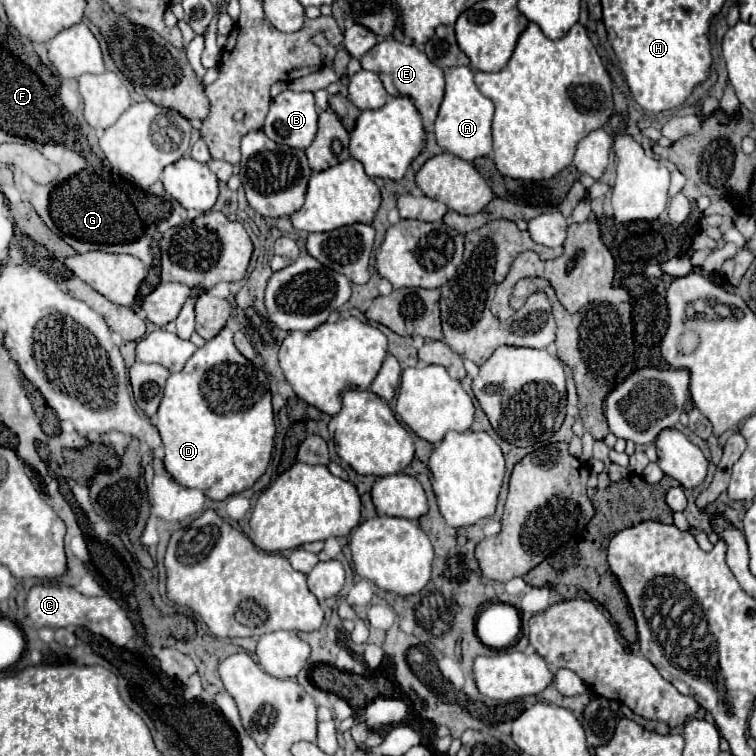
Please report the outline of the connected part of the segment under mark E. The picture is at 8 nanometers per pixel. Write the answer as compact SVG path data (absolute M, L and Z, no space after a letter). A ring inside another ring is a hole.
M387 38L383 42L377 42L367 54L361 58L361 66L365 70L377 72L385 90L391 96L407 96L413 100L415 108L419 110L423 118L423 126L429 130L437 118L441 100L443 100L443 90L445 90L445 80L443 80L443 70L435 68L431 60L427 60L425 52L421 52L413 44L403 44L393 38Z

